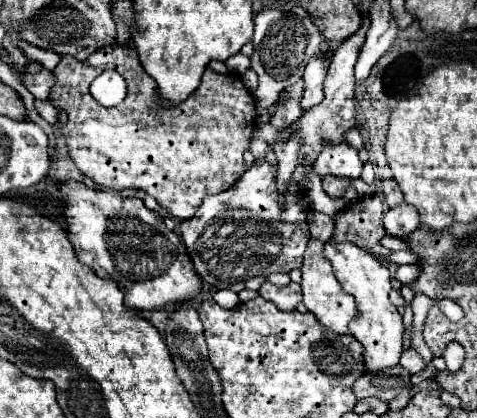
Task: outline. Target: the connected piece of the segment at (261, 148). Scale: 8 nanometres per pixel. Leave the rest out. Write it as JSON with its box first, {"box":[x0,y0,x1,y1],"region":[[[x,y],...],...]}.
{"box":[249,137,277,165],"region":[[[255,137],[255,139],[251,139],[249,149],[253,151],[253,155],[255,155],[255,157],[269,157],[269,161],[273,161],[273,165],[277,163],[273,149],[269,149],[269,145],[267,145],[265,141],[261,141],[261,139],[257,139],[257,137]]]}

